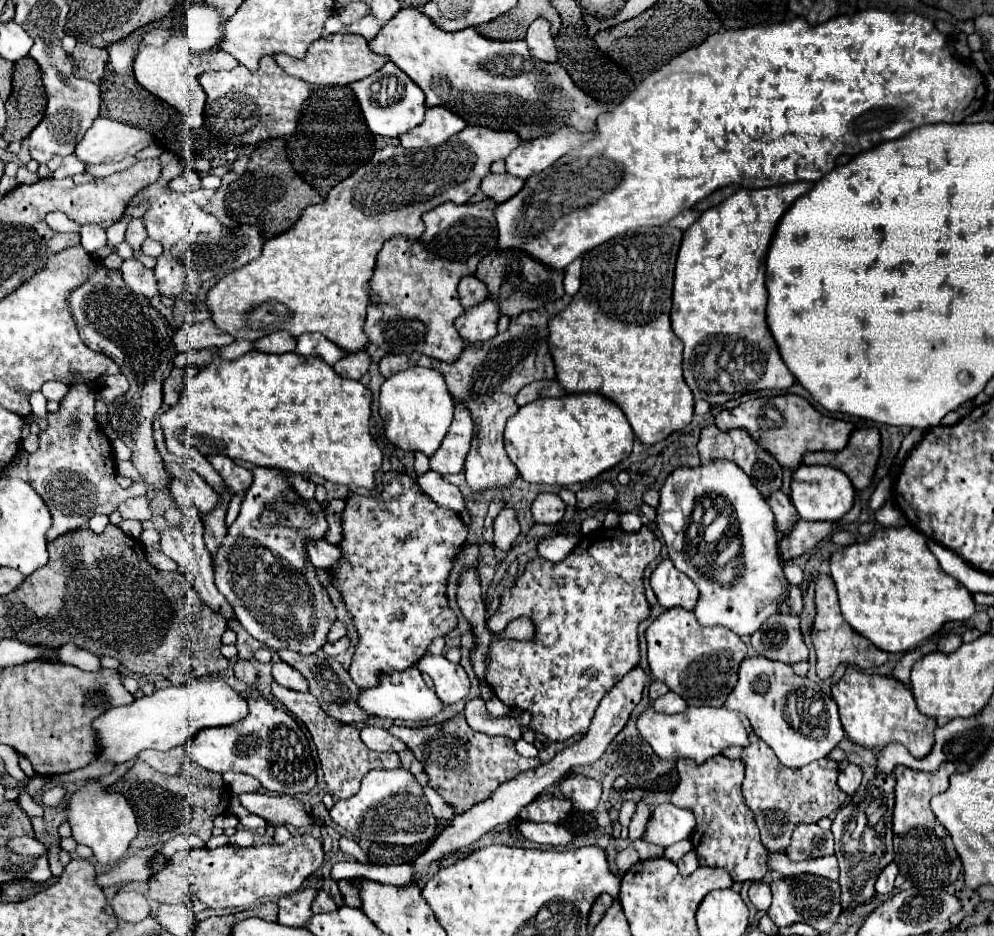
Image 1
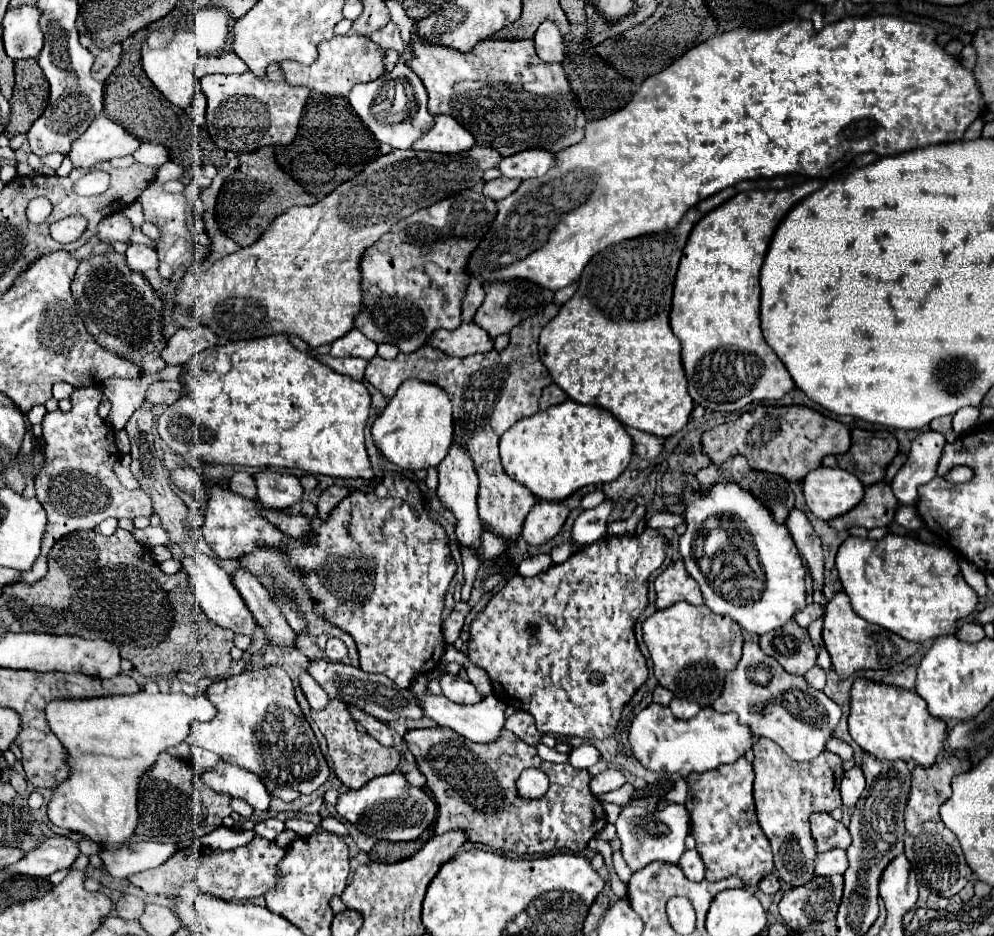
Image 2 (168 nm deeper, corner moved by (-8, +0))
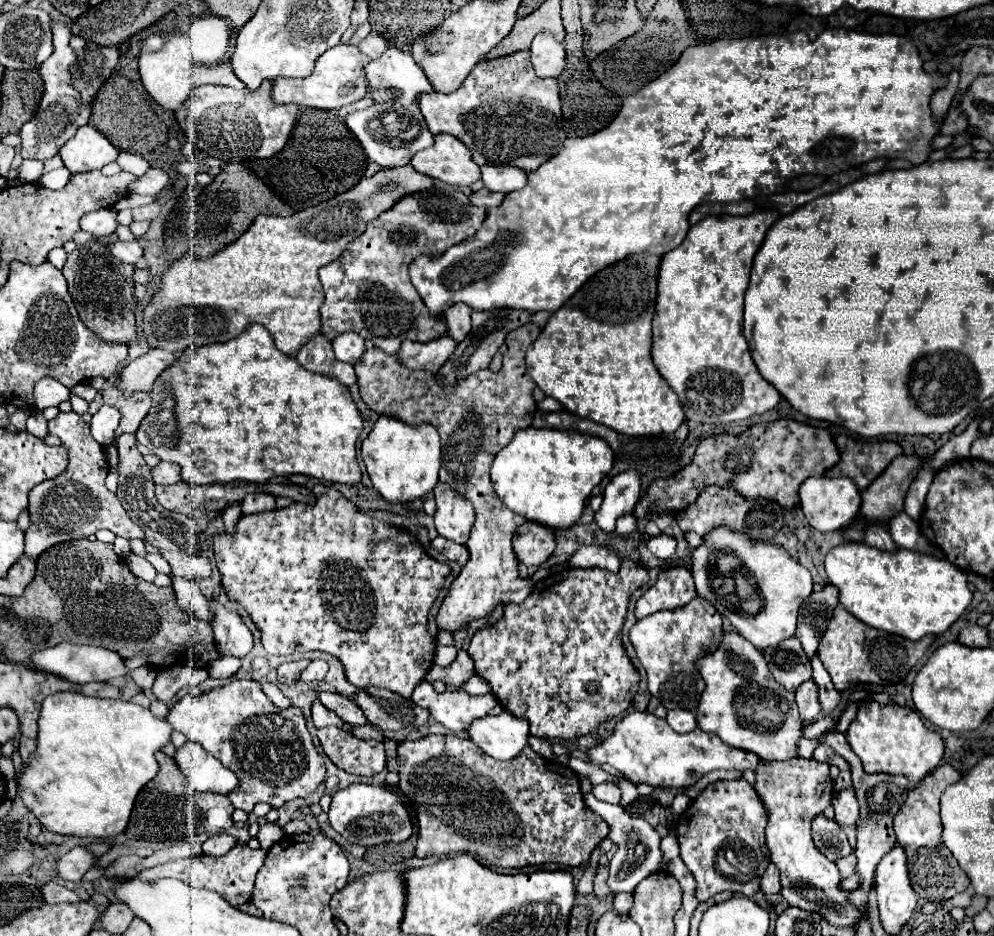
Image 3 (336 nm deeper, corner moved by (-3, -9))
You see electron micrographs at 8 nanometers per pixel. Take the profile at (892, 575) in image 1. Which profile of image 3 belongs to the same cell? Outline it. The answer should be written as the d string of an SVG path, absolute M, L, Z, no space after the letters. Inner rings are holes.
M846 541L826 555L824 567L830 583L838 587L840 603L848 613L852 613L856 619L864 621L870 627L884 629L892 635L900 635L910 641L918 641L926 635L942 635L972 603L972 593L968 589L966 573L962 569L958 569L948 559L936 559L932 555L924 555L918 551L880 551L864 543Z

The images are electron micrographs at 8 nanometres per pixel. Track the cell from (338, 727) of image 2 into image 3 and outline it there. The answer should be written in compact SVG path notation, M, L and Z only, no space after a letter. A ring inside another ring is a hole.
M338 727L318 729L318 739L330 761L346 773L374 777L386 767L384 745L380 741L364 741Z

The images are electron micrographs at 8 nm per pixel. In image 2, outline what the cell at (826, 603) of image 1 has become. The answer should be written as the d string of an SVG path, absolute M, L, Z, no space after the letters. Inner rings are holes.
M837 592L835 598L827 604L825 620L823 620L823 640L827 652L831 654L833 670L841 680L849 678L857 670L891 670L899 662L905 662L919 650L919 644L899 638L895 632L885 630L877 624L871 624L857 616L849 604L849 596L845 592Z

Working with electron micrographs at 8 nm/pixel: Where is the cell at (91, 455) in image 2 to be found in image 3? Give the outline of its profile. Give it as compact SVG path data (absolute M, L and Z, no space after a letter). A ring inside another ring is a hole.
M70 411L70 413L58 413L56 419L48 421L48 433L60 437L62 447L68 451L68 467L56 479L42 481L40 485L36 485L30 491L30 507L28 507L28 511L30 511L30 527L26 531L26 555L28 555L28 559L38 559L40 553L44 553L48 547L52 547L56 543L90 537L98 529L108 529L114 535L124 537L124 539L134 539L134 537L136 539L144 539L142 527L136 525L130 519L126 509L120 505L118 497L104 487L104 479L108 475L108 461L104 459L104 447L98 441L94 441L92 435L90 435L90 419L92 419L90 413L82 413L80 415L76 411Z

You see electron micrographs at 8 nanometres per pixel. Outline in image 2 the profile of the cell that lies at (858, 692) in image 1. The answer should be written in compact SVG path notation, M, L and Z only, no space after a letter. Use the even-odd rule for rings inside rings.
M859 678L851 690L849 734L867 754L879 760L915 760L919 766L929 768L945 748L947 726L927 712L925 700L919 694Z

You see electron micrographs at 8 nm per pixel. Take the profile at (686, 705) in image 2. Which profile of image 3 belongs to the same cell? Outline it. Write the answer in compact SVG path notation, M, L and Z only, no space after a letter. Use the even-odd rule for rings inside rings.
M672 709L672 711L668 711L666 721L678 733L688 733L688 731L698 727L696 715L692 711L686 711L686 709Z

